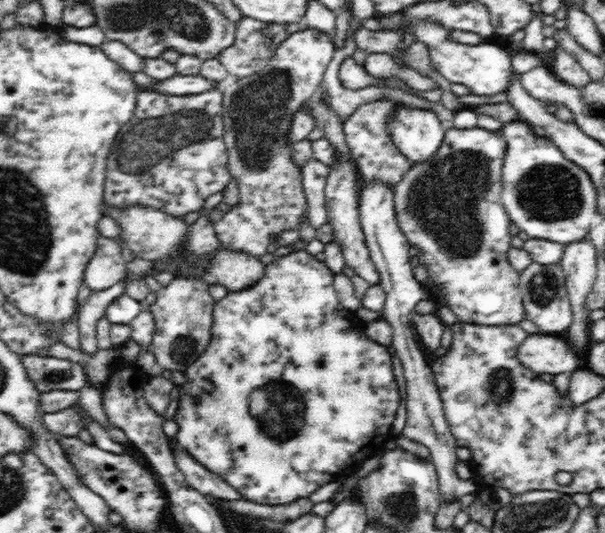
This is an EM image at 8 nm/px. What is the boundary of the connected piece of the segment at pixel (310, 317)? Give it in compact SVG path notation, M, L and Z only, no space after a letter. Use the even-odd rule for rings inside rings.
M305 249L291 252L285 259L275 259L265 266L265 275L255 285L241 292L228 294L214 305L212 316L212 339L205 351L186 369L186 382L180 386L177 399L178 411L173 419L179 429L175 440L193 459L209 471L221 475L235 487L247 501L263 505L285 505L299 497L309 497L321 485L337 480L337 476L347 468L364 462L370 455L383 451L386 442L392 437L392 425L399 407L399 387L397 386L391 349L375 343L366 334L364 323L354 310L345 309L334 288L335 274L325 263L319 263ZM257 389L265 389L265 397L257 397Z

